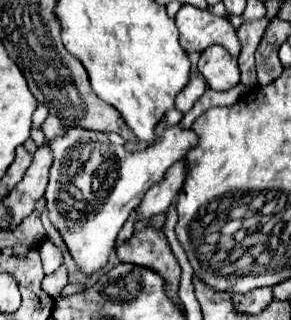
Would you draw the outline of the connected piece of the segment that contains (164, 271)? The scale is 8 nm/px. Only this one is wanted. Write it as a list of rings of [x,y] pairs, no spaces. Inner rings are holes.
[[[146,225],[144,229],[136,231],[130,239],[126,239],[116,249],[116,255],[124,263],[150,267],[156,273],[160,273],[168,283],[168,297],[172,297],[176,303],[180,303],[180,299],[178,299],[180,265],[172,253],[162,229],[154,229],[152,225]]]

